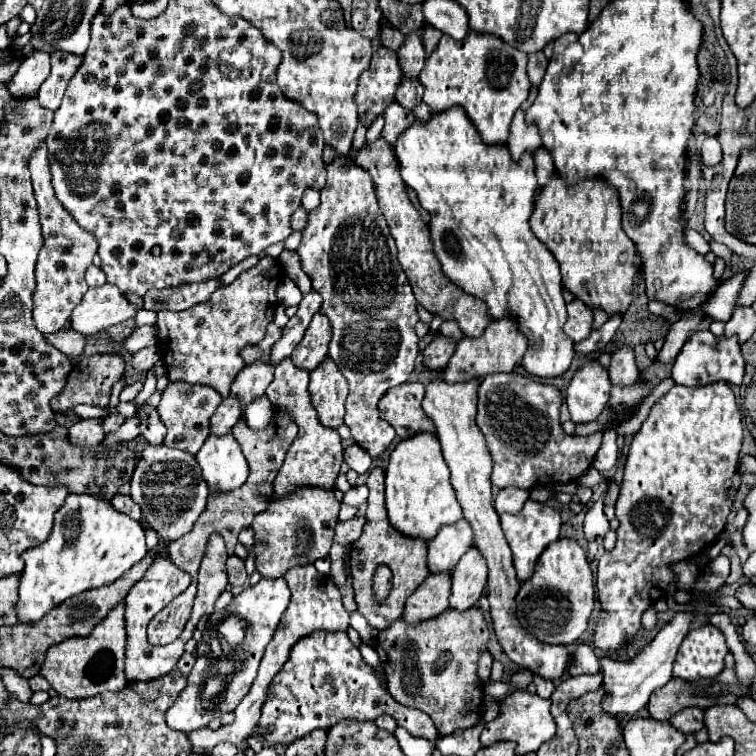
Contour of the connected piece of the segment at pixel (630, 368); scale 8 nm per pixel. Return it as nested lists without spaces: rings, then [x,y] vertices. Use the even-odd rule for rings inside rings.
[[[624,346],[612,354],[612,364],[608,368],[610,382],[614,386],[630,386],[638,380],[638,368],[634,362],[634,350]]]

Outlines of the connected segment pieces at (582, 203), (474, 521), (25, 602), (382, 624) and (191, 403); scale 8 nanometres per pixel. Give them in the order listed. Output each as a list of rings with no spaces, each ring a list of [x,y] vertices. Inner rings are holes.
[[[556,174],[548,186],[538,192],[530,218],[532,232],[562,268],[562,284],[590,310],[600,308],[608,316],[626,314],[632,304],[634,278],[638,274],[636,246],[622,230],[620,218],[620,200],[610,184],[592,178],[576,186],[566,186]]]
[[[434,372],[432,376],[434,376],[434,382],[426,386],[422,408],[436,426],[438,440],[442,444],[442,454],[450,468],[452,488],[456,490],[456,498],[464,510],[464,520],[474,530],[474,546],[480,550],[480,554],[486,558],[486,564],[488,564],[488,600],[490,600],[490,616],[492,616],[494,634],[502,650],[508,654],[508,658],[514,664],[530,670],[532,674],[544,680],[558,680],[568,668],[568,660],[570,660],[566,646],[550,646],[550,644],[538,642],[532,634],[522,630],[516,618],[514,598],[520,590],[520,580],[516,578],[516,570],[512,566],[512,552],[504,538],[498,514],[492,504],[492,482],[490,482],[492,458],[486,448],[484,434],[480,434],[476,426],[478,382],[470,380],[464,384],[446,384],[442,380],[442,372]]]
[[[68,494],[56,512],[50,538],[22,554],[24,570],[20,576],[16,614],[20,622],[38,622],[66,598],[108,586],[146,556],[144,528],[140,522],[120,514],[110,502],[88,494]]]
[[[374,468],[368,476],[366,486],[370,488],[368,496],[368,510],[366,510],[366,524],[362,530],[362,536],[352,542],[350,548],[350,570],[354,578],[354,592],[358,602],[358,612],[370,622],[376,630],[390,628],[392,622],[396,622],[402,616],[406,598],[426,580],[428,566],[426,566],[426,542],[414,540],[414,538],[402,538],[398,530],[394,530],[388,522],[386,506],[384,506],[384,472],[382,468]],[[376,566],[388,566],[392,570],[392,588],[390,596],[382,602],[382,606],[376,606],[374,594],[372,594],[372,578],[376,572]]]
[[[170,382],[162,394],[162,402],[158,406],[158,414],[164,422],[164,426],[168,428],[168,434],[164,438],[164,446],[170,448],[178,448],[190,454],[196,454],[202,446],[202,442],[208,438],[210,434],[210,418],[214,414],[214,410],[218,408],[218,404],[222,402],[222,396],[208,386],[190,386],[186,382]]]

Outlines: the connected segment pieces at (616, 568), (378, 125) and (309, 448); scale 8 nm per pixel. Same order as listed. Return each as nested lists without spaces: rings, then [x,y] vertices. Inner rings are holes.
[[[722,380],[698,388],[674,386],[652,406],[648,420],[642,424],[630,444],[624,464],[624,480],[620,484],[620,496],[616,502],[616,518],[620,520],[616,530],[616,546],[598,560],[596,588],[600,614],[594,618],[594,648],[602,650],[604,654],[612,654],[626,646],[640,630],[642,614],[656,600],[664,598],[668,586],[676,582],[670,566],[696,558],[724,532],[732,508],[728,490],[732,488],[732,476],[738,470],[740,446],[742,416],[732,388]]]
[[[378,116],[378,118],[374,120],[374,124],[372,124],[372,126],[368,128],[368,132],[366,132],[366,142],[368,142],[368,144],[372,144],[374,140],[378,140],[378,138],[380,138],[382,126],[384,126],[384,118],[382,118],[382,116]]]
[[[290,358],[282,360],[276,370],[274,370],[274,380],[266,390],[268,400],[276,410],[286,408],[290,420],[296,422],[298,426],[298,436],[292,442],[286,460],[274,480],[274,498],[284,498],[292,494],[296,488],[304,486],[314,486],[314,488],[324,488],[324,490],[334,490],[336,488],[336,478],[340,474],[340,464],[344,462],[342,458],[342,440],[336,430],[326,428],[320,424],[314,408],[310,406],[310,394],[308,394],[308,372],[296,368]]]

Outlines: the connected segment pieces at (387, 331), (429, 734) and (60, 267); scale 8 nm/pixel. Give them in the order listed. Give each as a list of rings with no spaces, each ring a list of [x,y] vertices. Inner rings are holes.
[[[342,156],[328,164],[326,170],[328,180],[320,192],[322,202],[316,210],[308,214],[308,222],[302,230],[302,242],[296,254],[300,258],[302,270],[312,280],[312,290],[316,290],[322,296],[320,312],[328,316],[332,326],[328,356],[340,368],[350,386],[350,394],[346,398],[344,424],[352,430],[356,444],[362,446],[372,458],[376,458],[396,438],[394,428],[388,422],[384,422],[378,414],[378,400],[388,392],[388,388],[408,382],[408,376],[414,370],[414,362],[418,356],[418,336],[414,332],[414,326],[420,318],[416,312],[416,298],[412,294],[412,286],[396,260],[396,244],[378,208],[370,174]]]
[[[314,632],[292,648],[282,674],[274,678],[262,706],[262,726],[258,726],[258,734],[268,744],[288,746],[312,730],[330,730],[330,726],[340,720],[364,722],[376,720],[380,714],[390,714],[398,726],[406,728],[412,736],[422,736],[432,742],[438,740],[430,716],[398,704],[388,690],[380,686],[372,668],[362,660],[360,650],[348,640],[346,632]]]
[[[44,142],[38,146],[38,152],[32,154],[28,168],[32,174],[32,186],[34,186],[34,196],[38,202],[40,224],[42,224],[42,234],[44,234],[44,246],[40,250],[38,264],[36,264],[34,322],[42,334],[54,334],[66,326],[74,306],[82,300],[82,294],[88,290],[84,272],[92,264],[92,258],[96,256],[98,242],[90,232],[82,230],[74,222],[70,212],[58,202],[52,182],[50,182],[50,160],[48,160]]]

